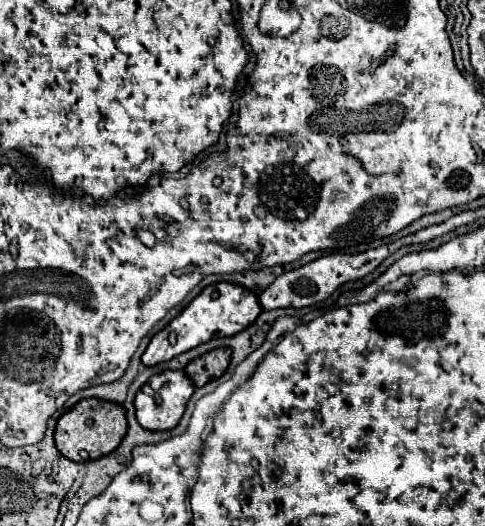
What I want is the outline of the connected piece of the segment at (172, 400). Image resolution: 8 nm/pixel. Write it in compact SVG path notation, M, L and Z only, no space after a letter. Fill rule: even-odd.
M169 369L153 375L149 379L149 387L153 389L153 395L139 391L135 397L137 421L149 431L173 429L193 395L193 383L187 379L185 371ZM155 397L159 397L159 401L155 401Z

